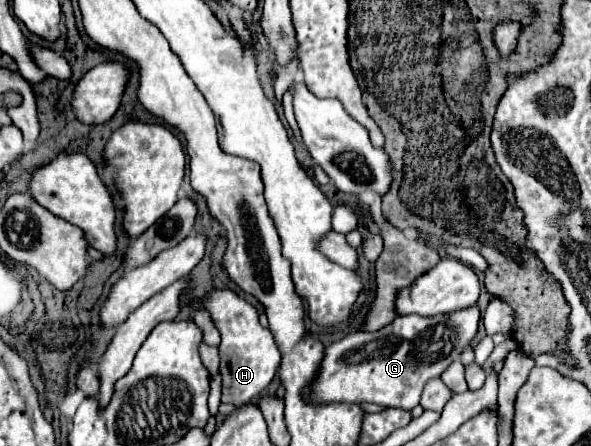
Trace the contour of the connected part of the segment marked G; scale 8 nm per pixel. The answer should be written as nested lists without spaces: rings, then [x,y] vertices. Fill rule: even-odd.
[[[471,307],[467,311],[451,313],[451,315],[439,315],[439,317],[419,317],[419,315],[405,315],[395,317],[393,323],[385,325],[379,331],[373,333],[349,333],[343,339],[335,341],[325,349],[325,359],[321,363],[319,377],[305,389],[307,399],[313,403],[331,403],[331,401],[347,401],[347,403],[377,403],[383,407],[399,407],[405,411],[411,411],[419,405],[423,387],[429,379],[439,377],[447,365],[463,351],[467,343],[477,333],[479,323],[479,309]]]

